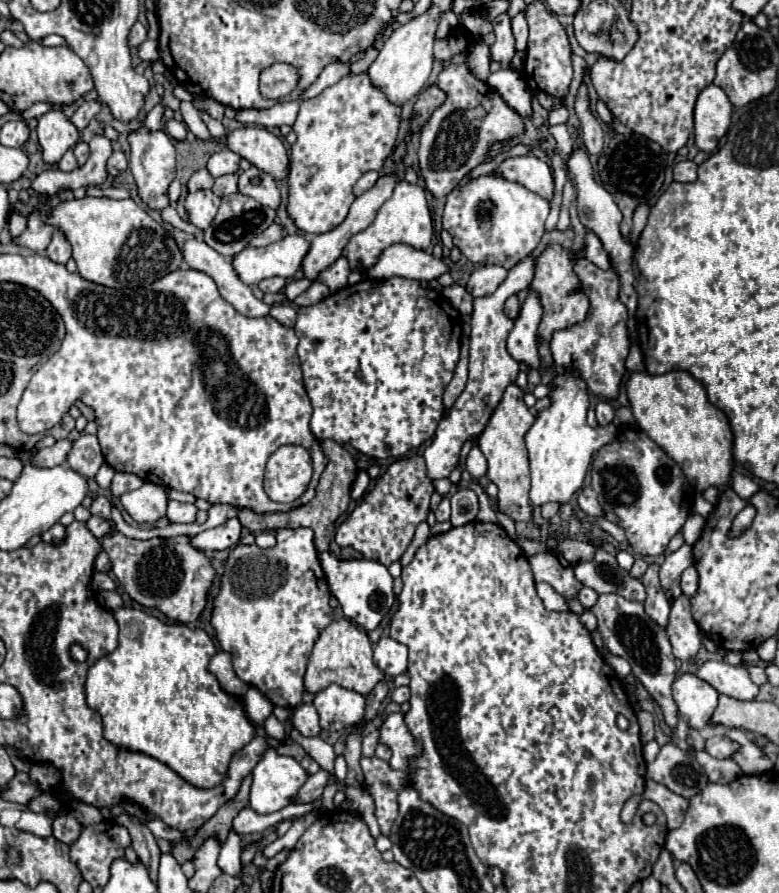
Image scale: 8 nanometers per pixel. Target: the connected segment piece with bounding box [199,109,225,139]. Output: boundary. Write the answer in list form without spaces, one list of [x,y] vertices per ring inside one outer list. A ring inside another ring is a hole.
[[[201,109],[201,111],[199,111],[199,115],[201,115],[201,119],[205,121],[205,125],[207,125],[207,129],[209,129],[209,133],[211,133],[211,137],[213,137],[213,139],[221,139],[221,137],[225,135],[225,127],[223,127],[223,123],[221,123],[221,121],[213,119],[205,109]]]

